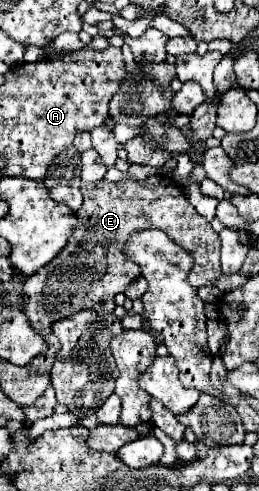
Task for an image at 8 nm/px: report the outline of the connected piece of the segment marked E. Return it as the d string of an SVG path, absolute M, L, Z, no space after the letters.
M151 176L141 182L121 180L108 182L105 179L96 184L81 184L83 206L77 212L77 228L71 234L69 246L47 266L41 268L35 276L23 280L25 286L25 316L31 322L31 328L49 336L51 326L83 308L95 308L103 314L113 312L115 294L123 292L129 282L139 276L139 268L133 266L123 256L123 240L139 228L159 228L175 244L193 252L193 269L188 282L193 288L205 286L221 278L219 272L219 236L211 224L197 214L189 204L179 186L169 184L171 178Z

